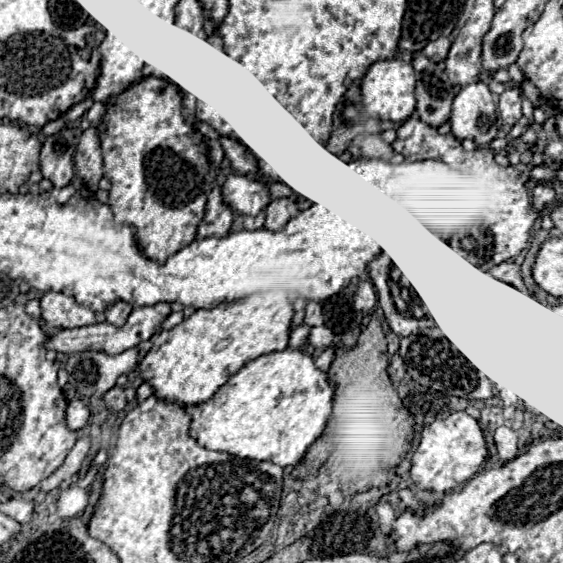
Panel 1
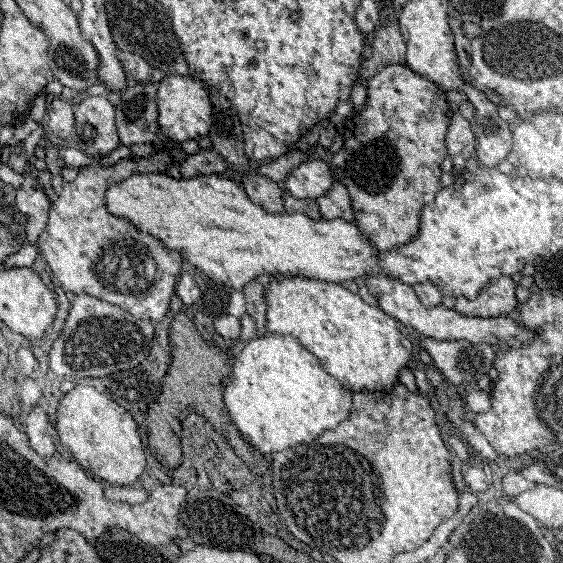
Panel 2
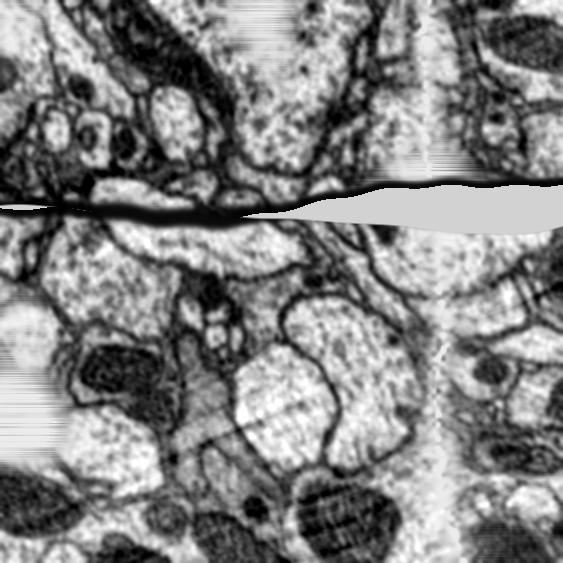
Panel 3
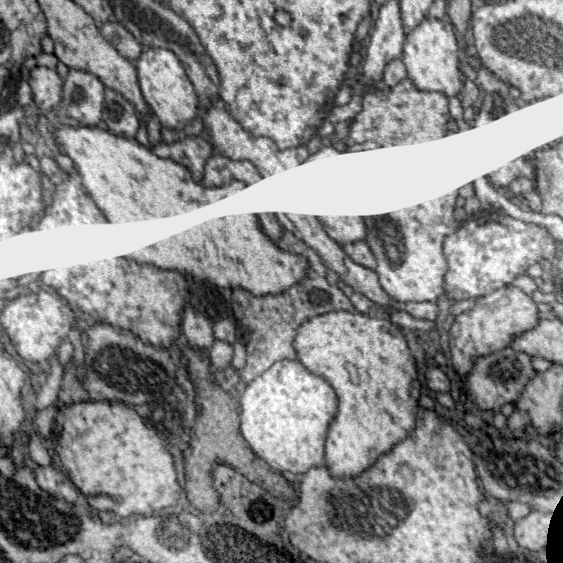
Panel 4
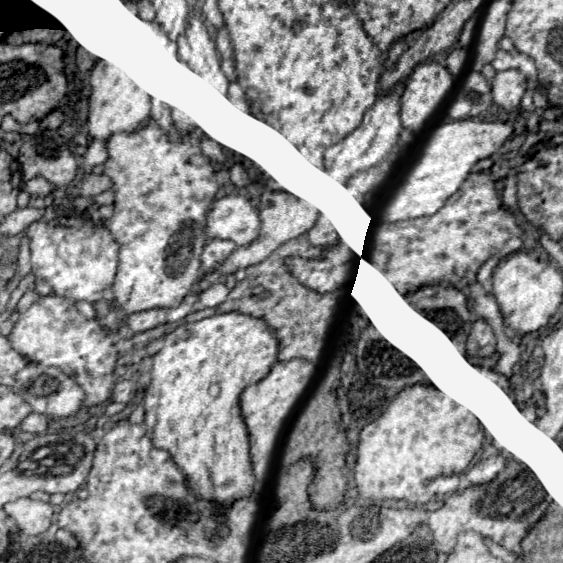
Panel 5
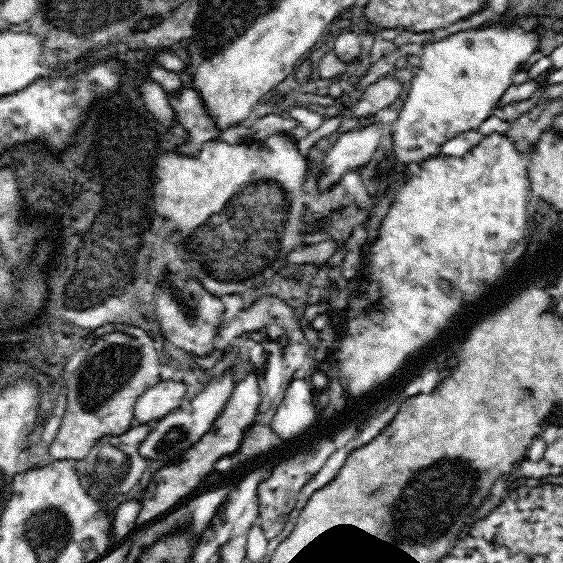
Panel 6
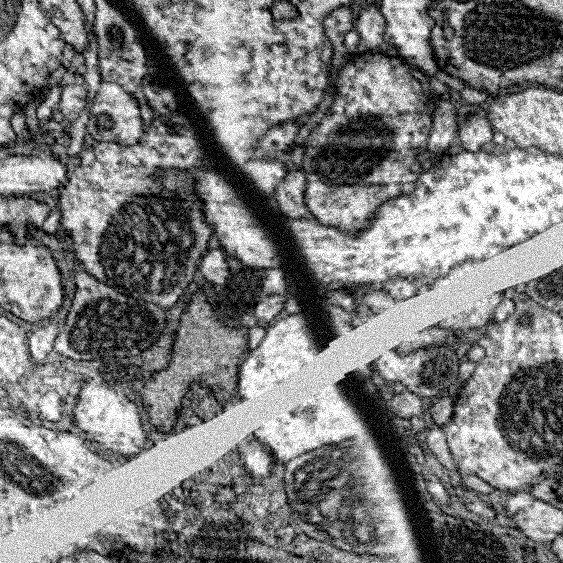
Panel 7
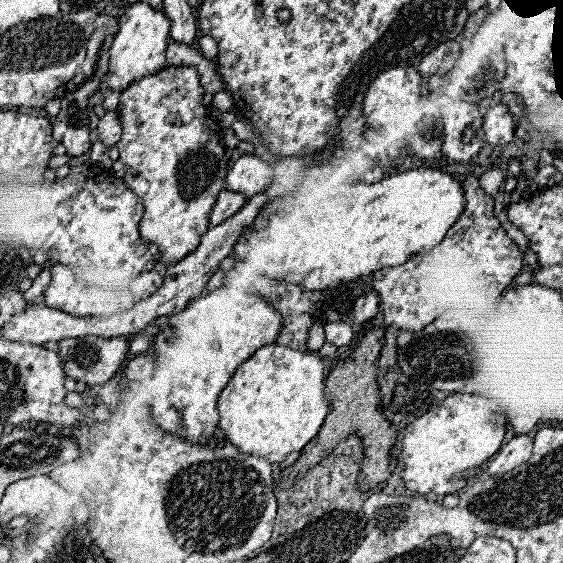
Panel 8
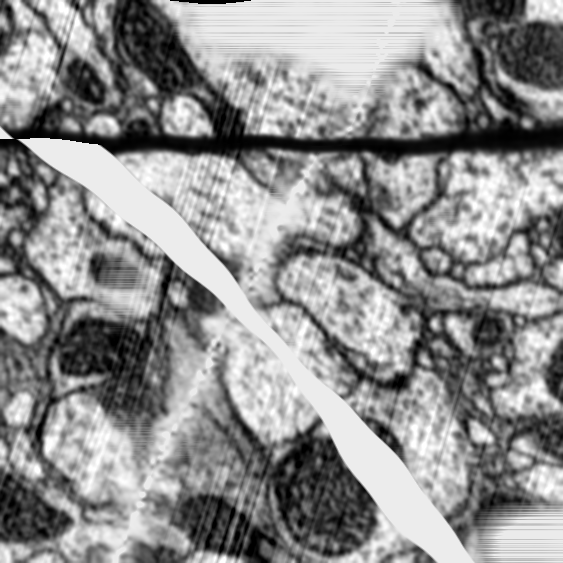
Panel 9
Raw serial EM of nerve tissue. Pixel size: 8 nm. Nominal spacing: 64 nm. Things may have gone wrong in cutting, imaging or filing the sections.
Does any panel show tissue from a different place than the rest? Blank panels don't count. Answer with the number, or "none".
6

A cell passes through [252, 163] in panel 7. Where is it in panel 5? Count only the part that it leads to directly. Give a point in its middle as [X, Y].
[232, 219]

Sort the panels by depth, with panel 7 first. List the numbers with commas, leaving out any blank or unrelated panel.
7, 1, 2, 9, 8, 3, 4, 5

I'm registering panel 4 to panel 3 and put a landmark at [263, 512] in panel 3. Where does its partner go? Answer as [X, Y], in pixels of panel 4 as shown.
[267, 512]

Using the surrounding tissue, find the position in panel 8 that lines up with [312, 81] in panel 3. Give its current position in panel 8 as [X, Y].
[259, 72]

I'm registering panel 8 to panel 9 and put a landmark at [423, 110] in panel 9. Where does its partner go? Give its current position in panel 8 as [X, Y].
[162, 101]

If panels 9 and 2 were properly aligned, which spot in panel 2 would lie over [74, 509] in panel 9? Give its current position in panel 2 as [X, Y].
[92, 488]

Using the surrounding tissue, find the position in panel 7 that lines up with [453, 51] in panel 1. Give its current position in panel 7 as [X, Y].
[135, 48]

